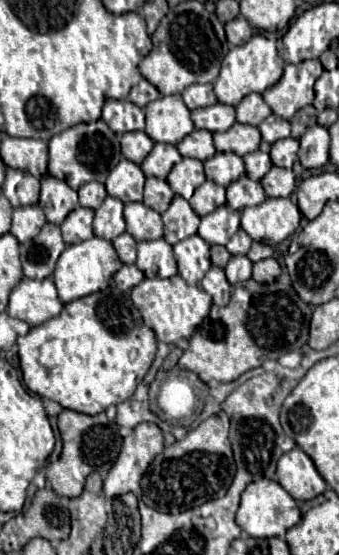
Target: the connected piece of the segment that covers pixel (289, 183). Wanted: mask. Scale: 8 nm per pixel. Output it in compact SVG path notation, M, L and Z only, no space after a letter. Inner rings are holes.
M272 167L262 177L260 183L262 183L268 197L290 197L294 187L296 187L294 173L288 169L282 169L282 167Z

